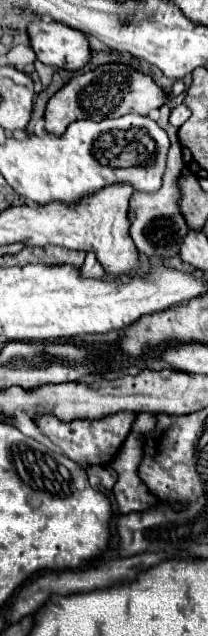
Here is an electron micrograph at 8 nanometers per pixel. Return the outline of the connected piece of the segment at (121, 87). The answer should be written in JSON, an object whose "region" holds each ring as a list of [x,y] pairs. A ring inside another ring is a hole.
{"region":[[[104,63],[88,73],[72,77],[58,93],[54,93],[46,105],[46,131],[62,135],[72,121],[78,119],[116,119],[126,113],[148,115],[152,109],[160,109],[168,101],[164,89],[160,89],[152,75],[124,63]]]}

